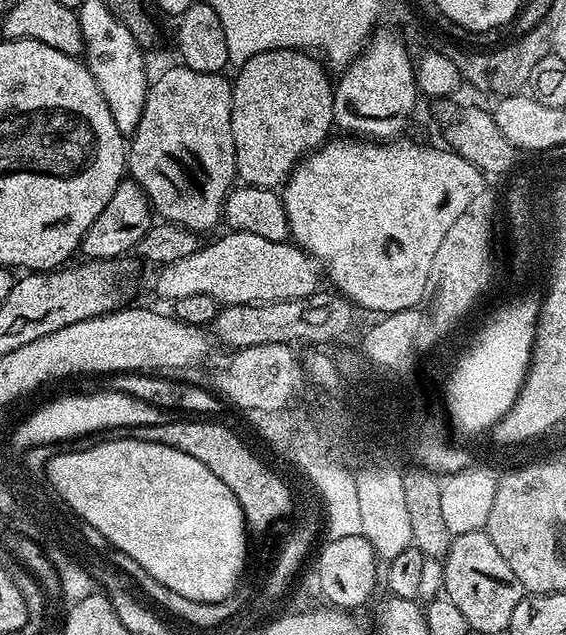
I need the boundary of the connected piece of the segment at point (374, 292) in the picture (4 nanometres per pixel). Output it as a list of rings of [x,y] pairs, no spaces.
[[[345,137],[349,139],[330,138],[321,144],[317,150],[308,157],[301,159],[293,168],[292,174],[283,187],[283,198],[287,209],[287,221],[289,222],[290,236],[295,240],[296,246],[308,253],[325,271],[329,274],[329,279],[338,287],[340,294],[353,304],[354,308],[365,311],[381,311],[377,313],[388,313],[390,311],[412,311],[418,306],[417,303],[426,298],[427,289],[423,285],[426,277],[426,268],[429,267],[430,258],[433,251],[438,246],[438,240],[446,236],[445,228],[453,218],[457,218],[462,207],[466,207],[470,200],[479,196],[486,176],[471,161],[459,157],[455,152],[448,149],[440,151],[437,147],[420,147],[417,143],[412,143],[404,137],[396,141],[362,141],[357,137]]]

